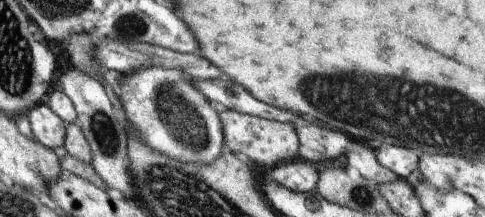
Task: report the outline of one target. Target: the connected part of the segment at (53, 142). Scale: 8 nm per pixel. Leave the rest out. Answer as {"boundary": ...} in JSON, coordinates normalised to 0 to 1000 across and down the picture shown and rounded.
{"boundary":[[[85,475],[49,521],[70,641],[95,687],[109,691],[132,668],[136,576]]]}

